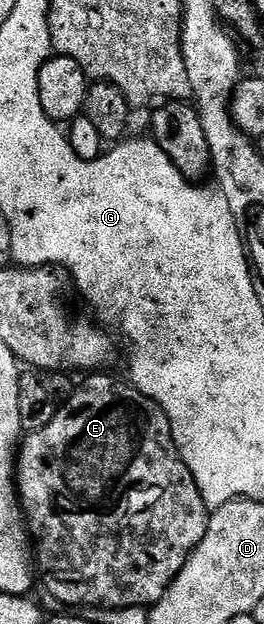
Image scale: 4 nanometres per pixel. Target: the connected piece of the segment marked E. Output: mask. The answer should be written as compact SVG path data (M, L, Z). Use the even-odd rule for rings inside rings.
M91 374L84 384L76 387L66 404L58 409L56 416L44 429L30 433L22 441L17 453L17 491L25 517L25 523L37 553L37 568L44 572L43 584L59 604L72 604L75 608L147 608L154 606L169 590L169 586L181 574L191 551L205 538L209 509L197 490L197 482L185 466L175 445L173 430L167 415L145 394L136 390L130 382L123 384L111 376Z

